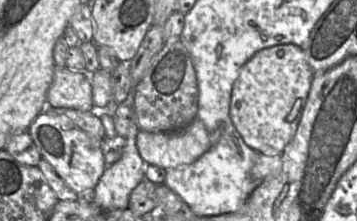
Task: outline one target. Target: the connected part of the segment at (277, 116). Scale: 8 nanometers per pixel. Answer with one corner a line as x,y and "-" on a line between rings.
279,44
257,51
241,68
234,82
230,118
244,142
258,154
282,154
295,134
314,73
303,47

